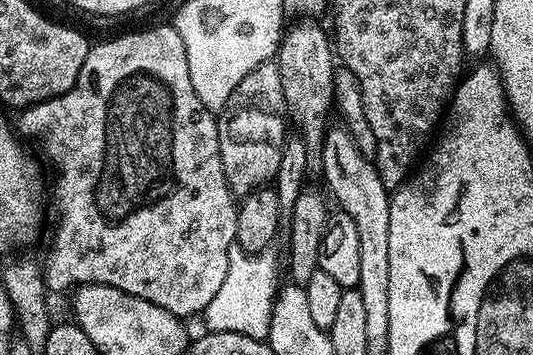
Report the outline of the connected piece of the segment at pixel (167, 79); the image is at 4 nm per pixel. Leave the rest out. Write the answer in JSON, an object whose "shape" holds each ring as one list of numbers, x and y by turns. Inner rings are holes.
{"shape":[[174,24,155,25,152,29,139,29,136,33,123,33,100,45,92,44,76,82,67,91,47,101,30,105,18,115,18,136,23,139,32,137,39,141,56,173,55,230,51,233,51,246,48,247,47,254,41,257,46,288,55,294,62,289,70,290,81,285,108,285,129,295,137,295,149,303,157,303,157,307,165,307,165,311,180,319,188,319,194,313,195,316,202,314,209,299,213,299,213,295,217,295,217,290,221,288,221,283,225,283,225,275,229,271,229,247,235,244,237,235,239,207,237,198,225,179,225,167,221,167,216,114,207,109,205,103,197,99,197,91,193,91,193,79,189,79,189,59,185,59,185,43,181,43,181,35,175,30]]}

